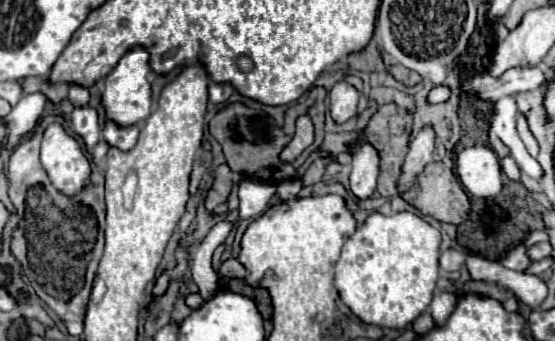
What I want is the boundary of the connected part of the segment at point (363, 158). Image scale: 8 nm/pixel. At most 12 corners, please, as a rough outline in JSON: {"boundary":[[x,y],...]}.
{"boundary":[[372,144],[352,152],[350,190],[372,196],[380,174],[380,156]]}

